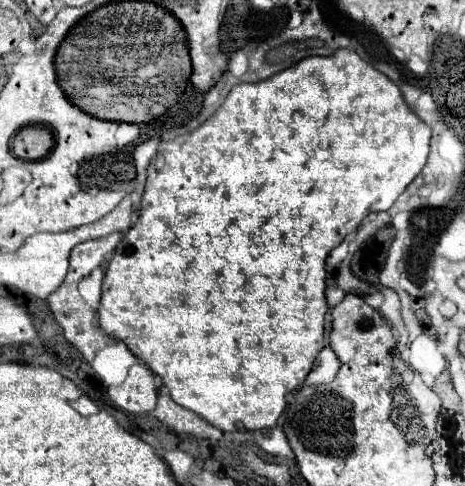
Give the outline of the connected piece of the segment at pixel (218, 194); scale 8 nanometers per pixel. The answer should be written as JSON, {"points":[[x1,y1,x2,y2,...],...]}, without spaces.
{"points":[[339,48,331,56,307,56,255,84,237,84,223,106,205,124,189,134,159,144,157,156,147,168,147,190,141,200,139,220,117,244,105,270,103,294,97,310,101,328,117,340,123,340,137,358,145,360,151,370,161,376,169,396,179,406,193,410,215,428,225,432,275,428,277,418,285,410,285,394,303,384,307,372,313,368,317,352,325,346,325,260,329,252,339,246,347,234,355,232,367,214,391,208,399,194,423,170,429,154,429,138,431,128,407,106,397,84,347,48]]}

